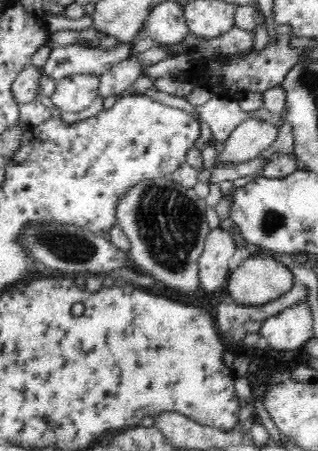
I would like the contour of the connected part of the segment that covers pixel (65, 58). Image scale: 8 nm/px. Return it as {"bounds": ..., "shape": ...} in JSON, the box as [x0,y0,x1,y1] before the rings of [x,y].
{"bounds":[43,42,131,81],"shape":[[[120,42],[110,51],[100,51],[96,47],[82,44],[58,46],[50,51],[50,57],[43,66],[43,73],[54,81],[76,74],[100,77],[113,65],[131,56],[131,45]]]}

